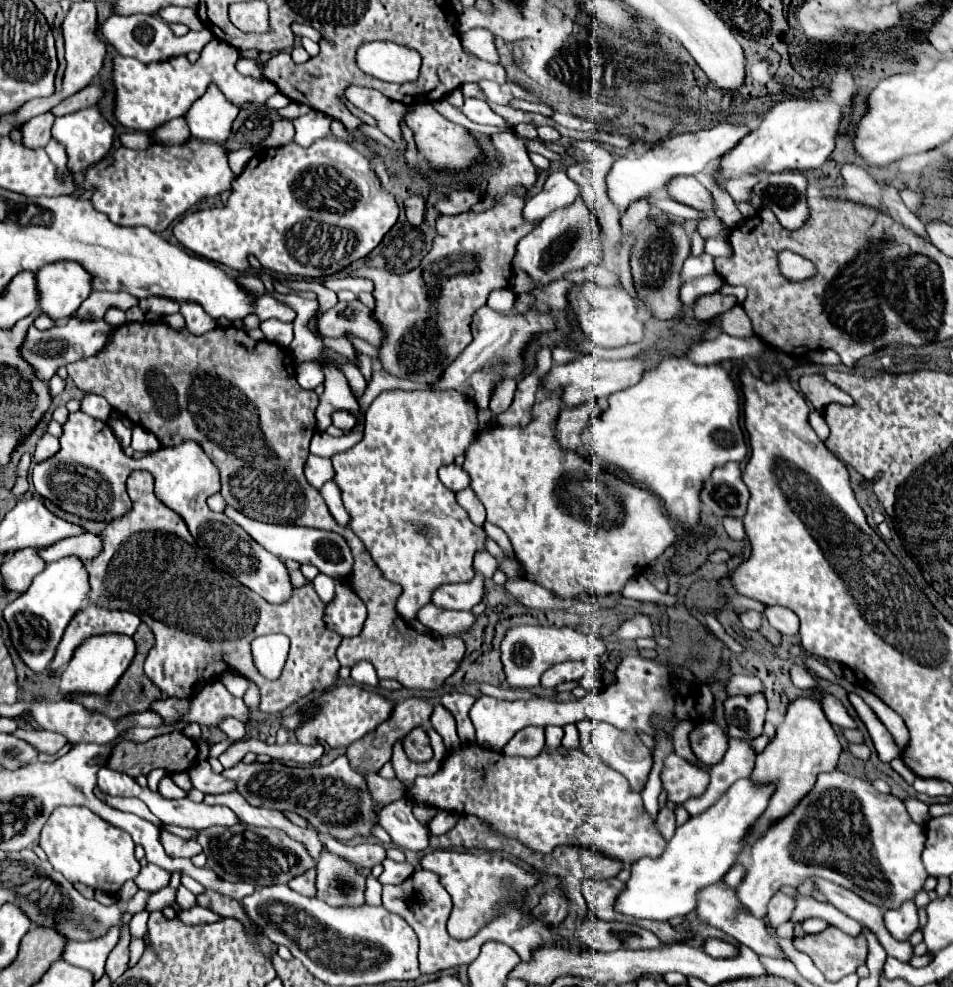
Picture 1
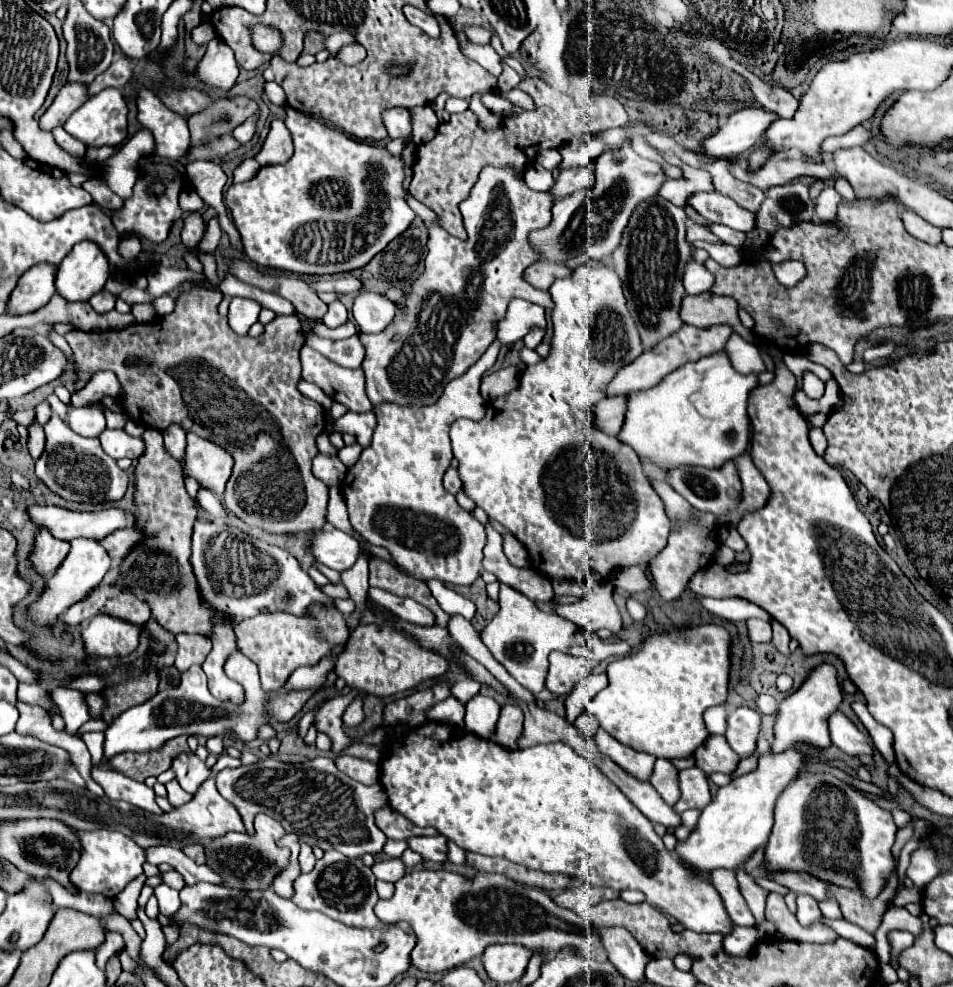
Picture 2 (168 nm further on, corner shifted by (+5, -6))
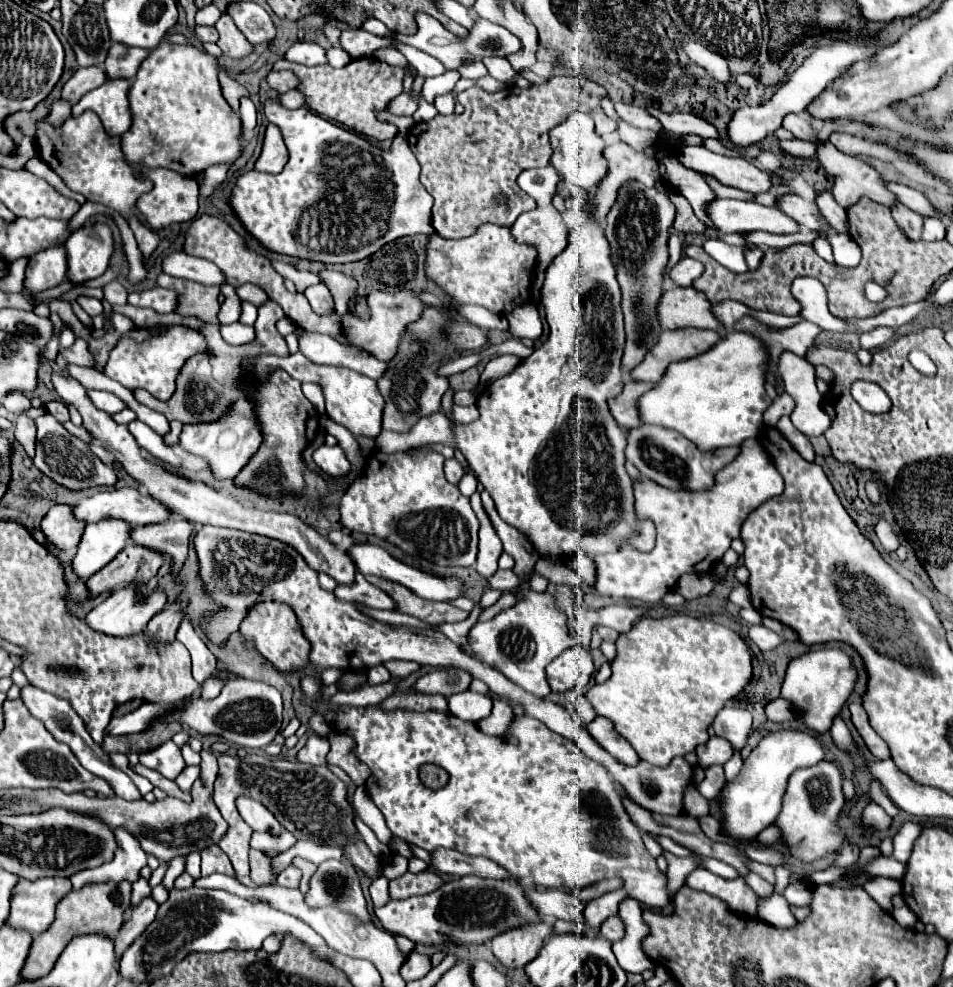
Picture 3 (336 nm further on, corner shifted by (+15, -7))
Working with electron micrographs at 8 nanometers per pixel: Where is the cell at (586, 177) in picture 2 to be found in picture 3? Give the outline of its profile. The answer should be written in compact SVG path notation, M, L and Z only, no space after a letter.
M571 113L565 123L553 127L553 131L549 131L551 135L551 147L553 147L553 157L551 157L551 165L561 173L563 181L567 185L579 185L587 191L595 189L597 183L601 183L601 179L605 177L605 171L609 169L603 157L603 149L605 149L605 141L595 133L595 125L593 119L585 113Z

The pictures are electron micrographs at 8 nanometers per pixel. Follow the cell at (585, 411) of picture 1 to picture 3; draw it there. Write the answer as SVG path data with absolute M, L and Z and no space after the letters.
M627 379L625 387L623 387L623 393L609 401L609 409L611 409L613 417L615 417L615 421L623 429L631 429L631 427L641 425L639 411L637 411L637 399L649 389L653 389L653 383L641 383L641 381Z

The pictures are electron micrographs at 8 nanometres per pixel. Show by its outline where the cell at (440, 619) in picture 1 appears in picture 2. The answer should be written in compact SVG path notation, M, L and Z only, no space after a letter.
M369 587L367 598L389 608L397 618L409 622L409 624L417 624L417 626L435 626L435 616L429 608L421 606L419 602L411 600L411 598L399 598L395 594L387 594L385 590Z

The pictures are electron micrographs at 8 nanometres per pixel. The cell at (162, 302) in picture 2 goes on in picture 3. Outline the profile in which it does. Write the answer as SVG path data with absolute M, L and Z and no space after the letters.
M153 287L149 291L129 293L127 295L127 303L129 305L137 305L137 307L151 307L157 313L173 313L177 309L179 301L177 301L177 293L175 291Z

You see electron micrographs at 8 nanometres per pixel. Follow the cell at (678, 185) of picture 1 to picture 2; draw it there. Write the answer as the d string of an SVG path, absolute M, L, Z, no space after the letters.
M717 192L693 194L693 196L689 196L687 206L697 210L709 222L725 224L733 230L751 232L755 228L755 214L753 212L739 208L731 198L717 194Z

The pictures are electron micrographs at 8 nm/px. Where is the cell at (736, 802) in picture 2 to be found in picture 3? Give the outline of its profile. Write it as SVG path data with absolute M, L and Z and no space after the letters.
M781 729L767 733L759 745L745 759L741 773L723 787L723 829L735 839L753 839L765 827L775 823L781 811L781 799L785 795L789 775L799 767L817 765L825 757L823 743L811 731L801 729Z

